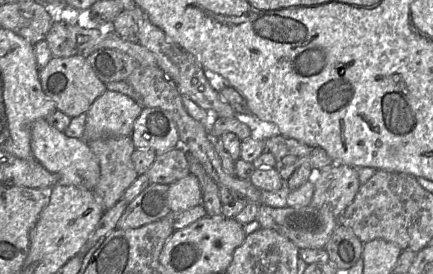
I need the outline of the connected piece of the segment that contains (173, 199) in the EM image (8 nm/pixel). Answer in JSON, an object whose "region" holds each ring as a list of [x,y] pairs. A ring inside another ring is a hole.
{"region":[[[193,174],[168,185],[168,204],[171,212],[183,212],[201,204],[199,180]]]}

